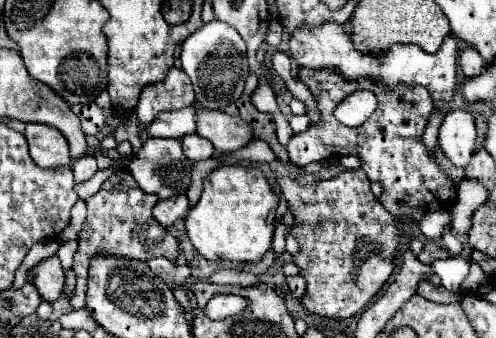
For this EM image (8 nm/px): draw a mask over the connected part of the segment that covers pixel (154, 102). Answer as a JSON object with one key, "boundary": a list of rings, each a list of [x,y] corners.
{"boundary":[[[171,68],[165,82],[159,82],[159,86],[147,86],[143,90],[139,104],[137,104],[137,120],[141,134],[159,112],[169,112],[169,110],[181,110],[185,106],[195,104],[195,92],[191,86],[191,80],[183,70]]]}

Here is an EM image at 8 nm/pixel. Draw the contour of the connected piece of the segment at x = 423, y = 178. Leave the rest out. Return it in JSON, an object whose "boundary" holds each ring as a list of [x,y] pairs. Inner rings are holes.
{"boundary":[[[299,66],[299,80],[303,80],[315,96],[321,110],[321,124],[309,126],[305,132],[291,136],[287,152],[293,164],[307,166],[309,162],[333,160],[347,154],[359,156],[361,168],[365,170],[369,180],[383,186],[383,194],[379,198],[381,204],[393,216],[405,222],[409,220],[409,216],[399,210],[401,202],[411,208],[421,208],[423,212],[449,210],[453,206],[457,188],[453,186],[451,178],[437,166],[435,158],[423,144],[423,132],[433,112],[431,94],[423,86],[398,85],[397,88],[379,88],[377,82],[371,84],[371,80],[367,78],[345,81],[331,69],[314,70],[303,66]],[[355,90],[371,90],[377,96],[377,110],[359,128],[347,128],[333,118],[333,110],[339,102],[343,102],[345,96]]]}

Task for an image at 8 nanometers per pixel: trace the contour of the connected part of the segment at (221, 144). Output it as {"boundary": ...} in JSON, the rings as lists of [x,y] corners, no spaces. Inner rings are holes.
{"boundary":[[[197,108],[197,134],[207,138],[219,154],[235,152],[253,140],[253,128],[237,116],[229,116],[219,110]]]}

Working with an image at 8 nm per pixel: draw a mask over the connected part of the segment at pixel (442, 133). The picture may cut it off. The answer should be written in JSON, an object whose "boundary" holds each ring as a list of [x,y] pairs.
{"boundary":[[[461,108],[447,112],[439,128],[439,144],[445,156],[455,166],[467,166],[467,162],[475,152],[475,142],[477,142],[477,130],[473,114]]]}

